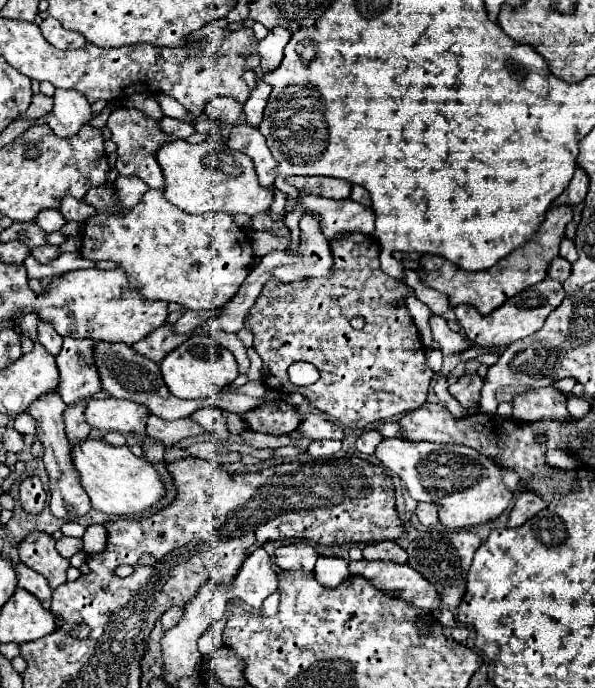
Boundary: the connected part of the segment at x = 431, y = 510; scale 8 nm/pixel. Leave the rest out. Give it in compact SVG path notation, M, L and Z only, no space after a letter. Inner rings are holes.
M419 502L419 504L417 504L415 514L417 514L419 522L421 522L421 524L425 524L425 526L431 526L431 524L435 524L435 522L437 522L437 506L433 506L433 504Z

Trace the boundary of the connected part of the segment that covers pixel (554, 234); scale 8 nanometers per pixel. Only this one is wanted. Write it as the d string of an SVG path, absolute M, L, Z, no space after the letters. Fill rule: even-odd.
M571 206L549 208L547 214L545 214L543 224L535 232L535 236L531 240L527 240L525 246L513 250L509 256L499 260L489 270L467 272L467 270L461 270L459 266L455 266L453 262L441 258L441 256L423 254L419 258L417 274L419 274L419 278L421 278L421 282L425 286L443 292L449 298L449 306L451 308L455 308L459 304L469 304L469 306L477 308L479 314L487 316L491 310L497 310L497 306L505 304L509 298L513 298L521 290L525 290L525 288L529 288L529 286L533 286L533 284L537 284L537 282L547 278L547 266L559 254L559 244L561 244L561 240L565 236L565 224L573 216L571 210L573 210Z

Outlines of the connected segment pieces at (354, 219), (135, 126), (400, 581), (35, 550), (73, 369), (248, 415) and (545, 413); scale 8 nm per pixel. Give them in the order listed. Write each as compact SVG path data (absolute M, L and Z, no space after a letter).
M299 192L305 214L317 214L319 226L325 238L331 242L341 234L373 234L375 232L375 214L371 208L361 206L353 200L329 200L323 196Z
M117 108L111 112L111 116L107 120L111 140L117 144L117 166L115 166L117 174L119 176L137 176L149 188L161 190L165 186L165 178L157 166L155 154L165 142L169 142L169 136L163 134L157 124L159 124L157 120L151 120L133 108Z
M349 562L349 572L353 576L367 578L379 592L405 600L417 608L435 610L441 606L439 594L435 592L435 586L421 578L411 566L407 564L393 564L393 562Z
M31 532L23 540L19 544L19 558L31 570L43 574L51 588L65 582L65 572L71 566L69 560L55 550L55 540L45 532Z
M87 338L63 340L63 348L57 354L55 362L59 368L57 392L65 404L75 402L77 398L93 396L103 390L93 352L95 352L93 340L87 340Z
M285 400L263 402L257 408L245 412L241 418L249 426L249 430L272 435L289 434L301 424L297 406L287 404Z
M553 386L529 390L527 394L517 396L511 404L513 404L513 418L519 422L537 422L537 420L565 422L572 419L565 408L565 396Z

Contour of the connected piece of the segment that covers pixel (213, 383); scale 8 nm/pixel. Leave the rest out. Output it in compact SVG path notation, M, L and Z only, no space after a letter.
M211 336L187 338L177 350L163 358L161 374L167 388L177 398L211 398L239 376L235 356L227 348L217 344Z

